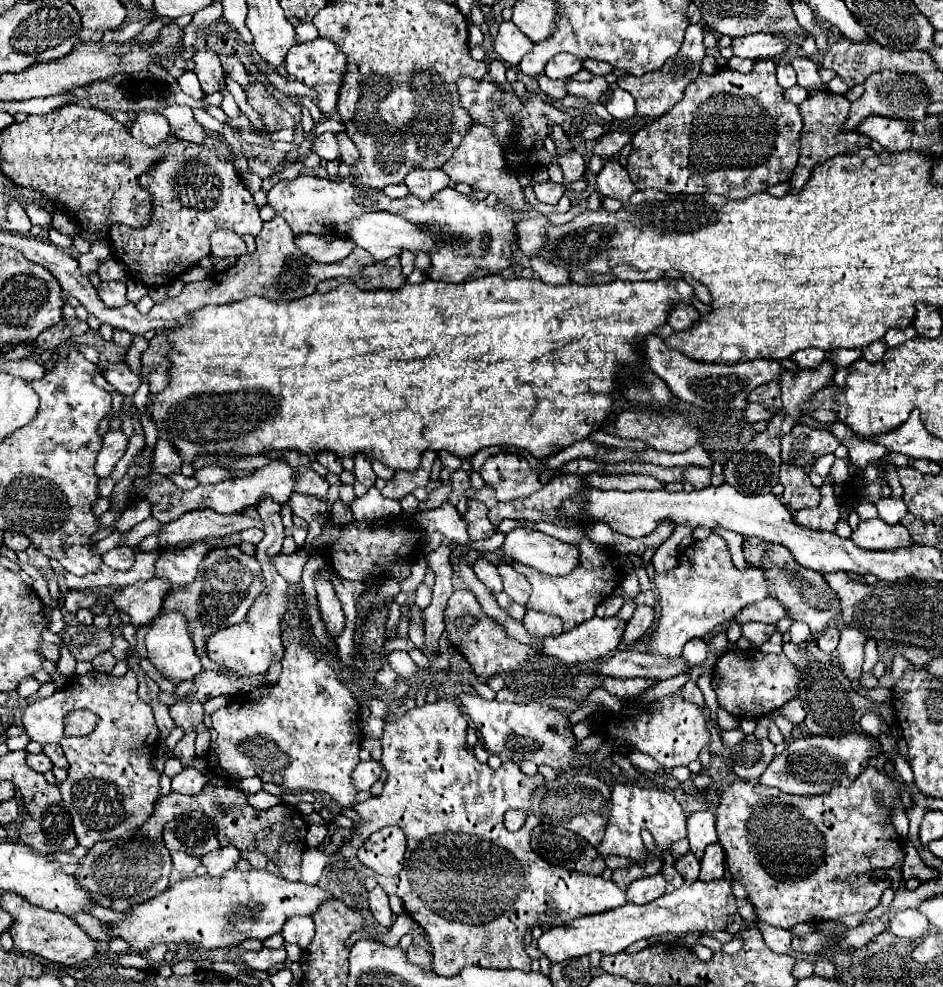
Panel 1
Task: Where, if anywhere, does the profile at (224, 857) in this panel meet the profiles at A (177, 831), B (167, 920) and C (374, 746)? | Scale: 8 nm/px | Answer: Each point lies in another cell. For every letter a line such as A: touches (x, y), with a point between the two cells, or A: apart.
A: touches (211, 851)
B: touches (220, 874)
C: apart

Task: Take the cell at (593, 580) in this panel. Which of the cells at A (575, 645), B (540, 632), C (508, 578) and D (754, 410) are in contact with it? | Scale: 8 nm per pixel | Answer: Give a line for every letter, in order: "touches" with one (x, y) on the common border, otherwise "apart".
A: touches (579, 624)
B: touches (549, 614)
C: touches (525, 578)
D: apart

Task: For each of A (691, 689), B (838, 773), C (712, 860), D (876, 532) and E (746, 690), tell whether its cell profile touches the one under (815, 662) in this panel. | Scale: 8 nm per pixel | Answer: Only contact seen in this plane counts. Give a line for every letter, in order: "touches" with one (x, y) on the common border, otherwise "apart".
A: apart
B: touches (834, 736)
C: apart
D: apart
E: touches (796, 667)

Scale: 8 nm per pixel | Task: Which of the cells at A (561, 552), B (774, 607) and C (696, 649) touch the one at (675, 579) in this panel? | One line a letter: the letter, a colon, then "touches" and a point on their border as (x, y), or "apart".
A: apart
B: touches (749, 604)
C: touches (690, 640)

